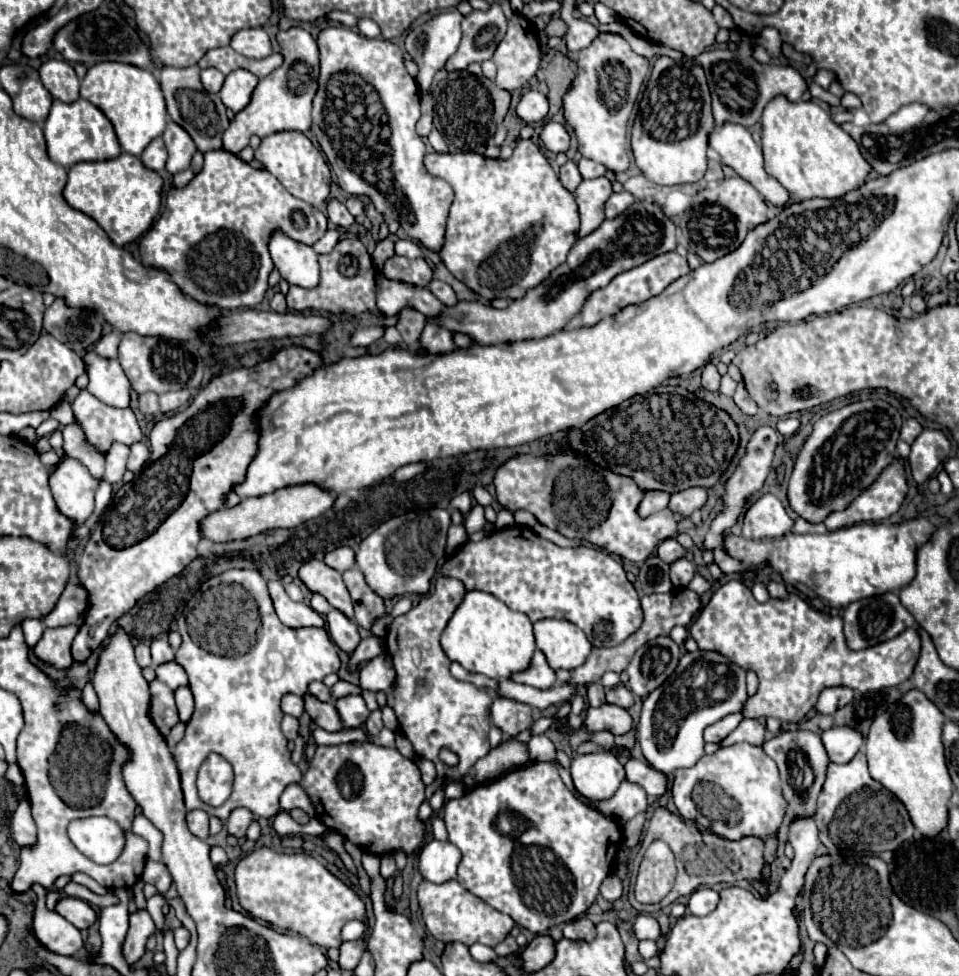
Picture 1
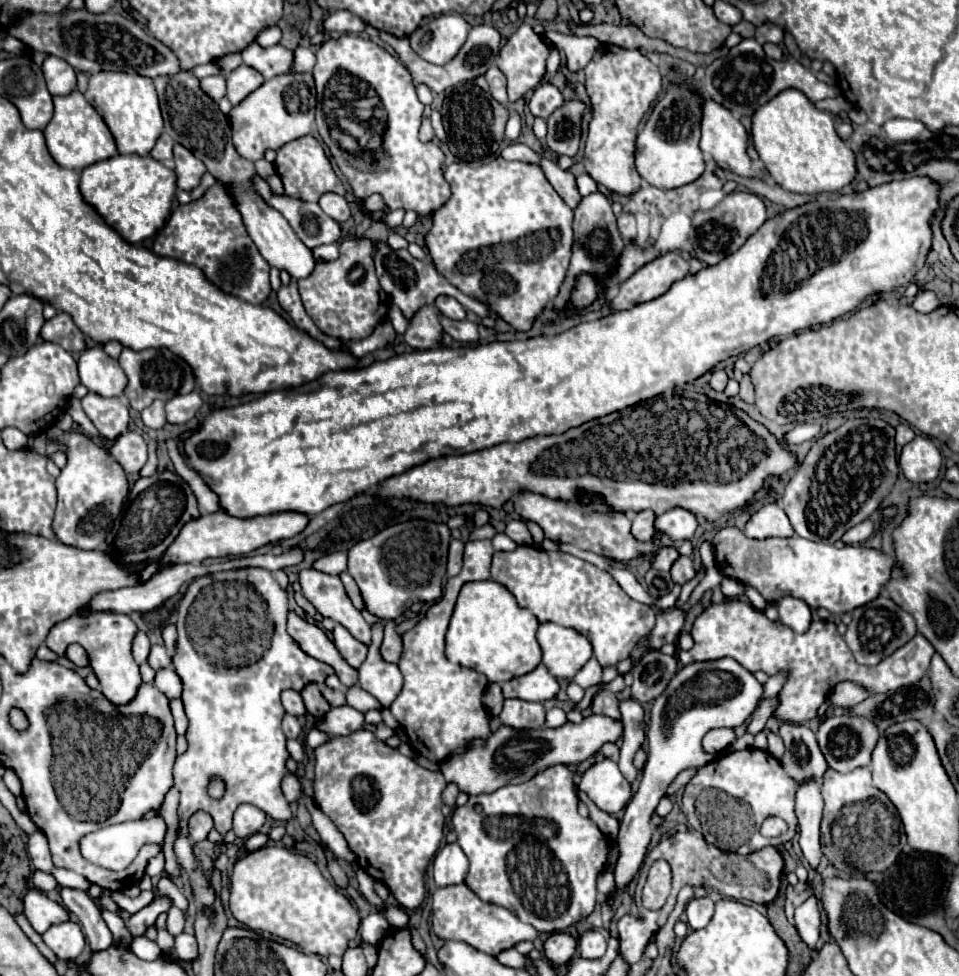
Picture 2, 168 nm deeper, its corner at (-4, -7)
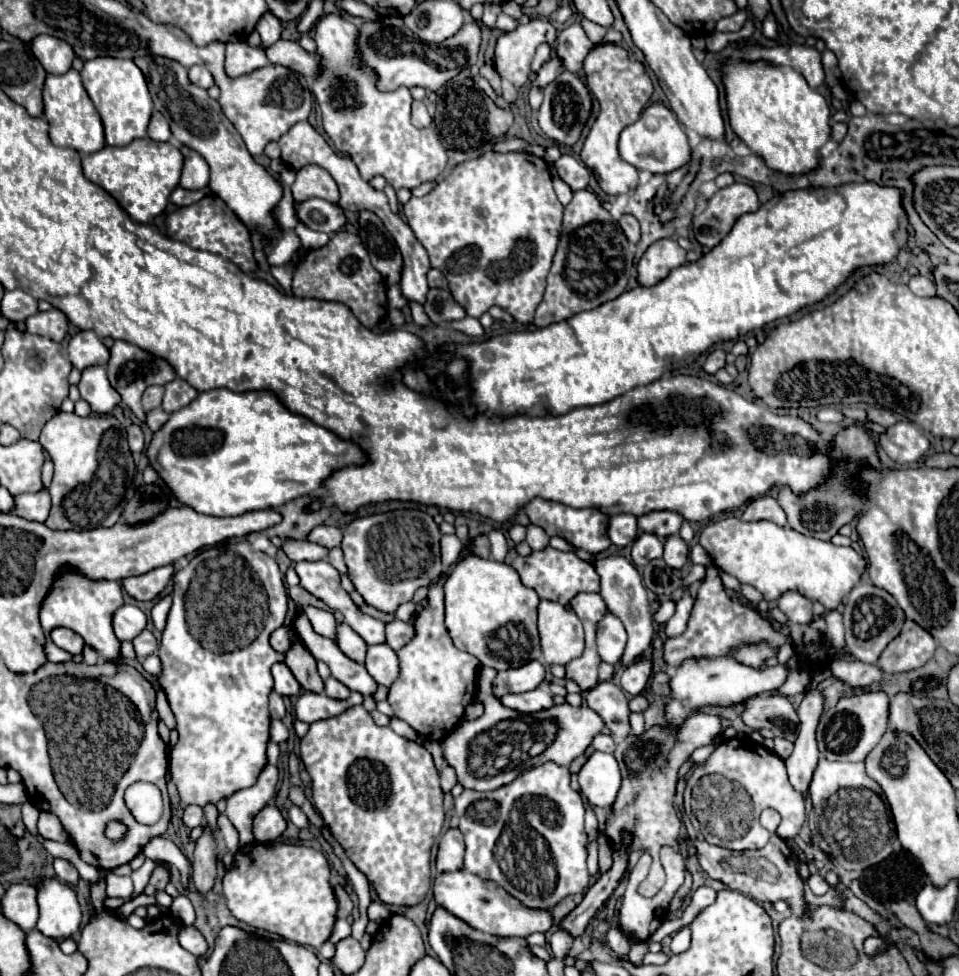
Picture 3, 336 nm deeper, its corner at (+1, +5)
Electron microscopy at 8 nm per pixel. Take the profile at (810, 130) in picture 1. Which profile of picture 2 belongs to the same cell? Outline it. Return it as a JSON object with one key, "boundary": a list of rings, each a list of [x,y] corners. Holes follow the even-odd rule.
{"boundary":[[[794,88],[780,92],[754,114],[752,142],[770,178],[788,192],[836,192],[856,178],[856,156],[848,148],[848,142],[836,134],[834,115],[814,108],[814,104]]]}

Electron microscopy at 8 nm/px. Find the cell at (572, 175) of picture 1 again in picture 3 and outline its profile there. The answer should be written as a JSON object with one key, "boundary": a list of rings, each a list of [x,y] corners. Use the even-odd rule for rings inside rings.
{"boundary":[[[549,166],[551,168],[551,174],[553,174],[553,186],[555,186],[555,194],[557,194],[557,198],[559,198],[559,202],[563,204],[563,206],[567,206],[569,202],[571,202],[571,196],[573,196],[573,190],[555,174],[555,170],[553,170],[553,166]]]}

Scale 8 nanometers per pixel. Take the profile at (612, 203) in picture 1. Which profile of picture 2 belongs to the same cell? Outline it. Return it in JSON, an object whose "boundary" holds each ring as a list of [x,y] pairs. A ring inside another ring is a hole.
{"boundary":[[[622,212],[618,216],[618,230],[620,230],[624,240],[634,240],[636,238],[636,220],[634,220],[634,214]]]}

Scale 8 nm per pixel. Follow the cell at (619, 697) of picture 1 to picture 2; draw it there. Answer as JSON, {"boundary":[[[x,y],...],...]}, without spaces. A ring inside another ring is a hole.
{"boundary":[[[628,698],[628,700],[620,700],[620,712],[624,722],[624,734],[622,734],[624,744],[620,748],[618,768],[624,774],[624,778],[632,784],[638,774],[632,764],[632,758],[644,742],[644,708],[640,702]]]}

